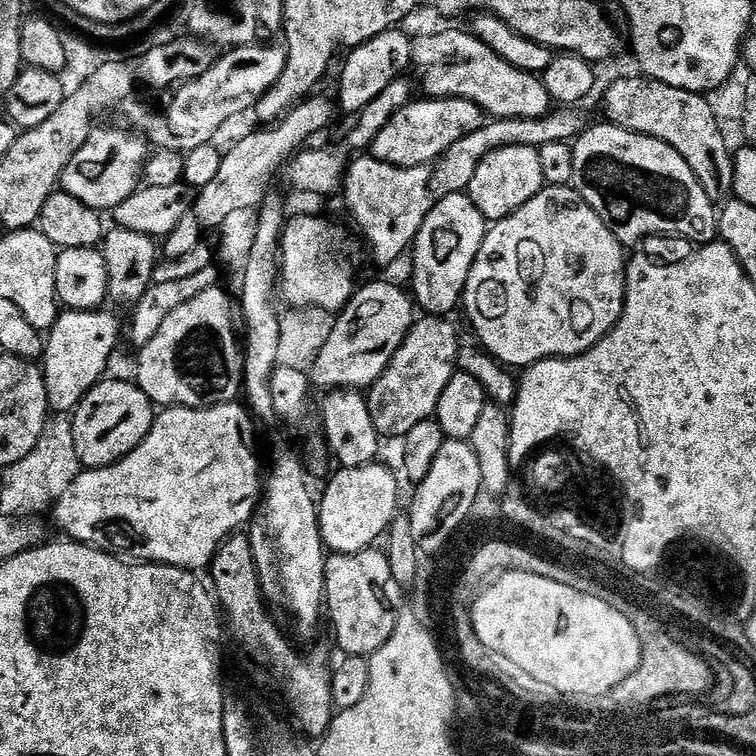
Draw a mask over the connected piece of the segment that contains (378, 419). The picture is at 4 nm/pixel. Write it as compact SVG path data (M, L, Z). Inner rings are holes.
M421 315L394 354L390 366L367 389L369 412L381 437L403 438L418 422L435 417L438 398L442 398L446 382L450 382L458 370L462 345L462 340L456 337L455 326L448 320L451 319L444 316Z

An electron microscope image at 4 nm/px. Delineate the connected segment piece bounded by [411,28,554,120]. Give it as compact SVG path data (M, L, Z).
M452 28L449 32L436 32L433 36L420 36L412 40L412 62L411 67L416 68L416 72L420 76L424 76L424 92L423 95L428 98L455 98L457 100L472 100L474 103L484 109L489 117L501 120L502 118L542 118L547 116L553 107L554 101L550 98L550 94L546 90L543 79L535 72L523 72L514 66L510 66L510 62L506 62L506 58L498 58L498 54L494 54L494 50L490 50L490 46L486 46L486 42L482 42L471 31L464 30L459 32L458 29Z

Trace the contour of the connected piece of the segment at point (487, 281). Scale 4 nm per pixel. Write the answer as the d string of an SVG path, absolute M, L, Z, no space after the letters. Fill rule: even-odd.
M545 186L537 196L530 198L530 202L526 202L517 212L495 221L484 235L484 241L468 275L468 285L464 287L462 297L462 308L468 311L468 320L481 341L476 340L482 345L484 351L495 357L500 364L511 366L513 369L517 368L516 370L523 370L529 364L536 364L540 360L581 356L583 352L590 351L601 338L615 328L620 321L620 315L624 312L626 293L626 255L624 256L624 252L626 252L625 245L620 243L619 238L612 233L603 218L576 193L575 187Z

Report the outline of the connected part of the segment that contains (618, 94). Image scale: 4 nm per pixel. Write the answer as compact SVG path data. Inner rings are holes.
M640 74L635 75L629 80L616 80L609 86L608 93L604 96L604 112L608 115L605 116L607 123L666 142L666 146L670 146L684 159L686 166L690 166L694 178L698 178L702 190L706 190L706 194L713 202L727 201L734 192L734 162L732 161L734 152L726 146L726 138L722 130L718 128L713 111L710 110L707 95L687 92L651 78L645 78Z

